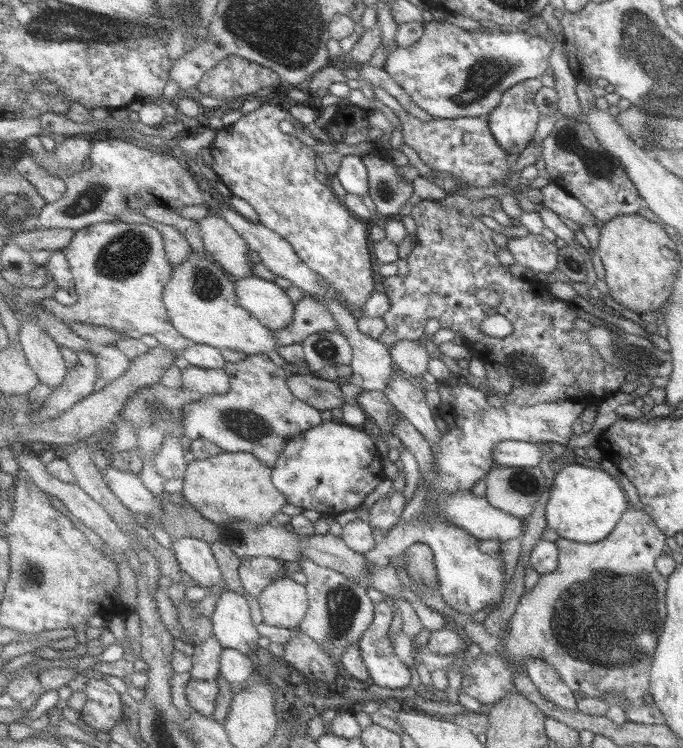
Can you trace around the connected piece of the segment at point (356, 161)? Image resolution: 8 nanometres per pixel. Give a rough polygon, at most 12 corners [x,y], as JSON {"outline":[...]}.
{"outline":[[345,156],[336,175],[350,194],[371,191],[369,166]]}

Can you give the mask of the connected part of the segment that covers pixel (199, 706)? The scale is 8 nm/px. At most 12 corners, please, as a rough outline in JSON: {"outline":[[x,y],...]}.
{"outline":[[192,678],[186,693],[192,710],[215,718],[221,693],[218,679]]}

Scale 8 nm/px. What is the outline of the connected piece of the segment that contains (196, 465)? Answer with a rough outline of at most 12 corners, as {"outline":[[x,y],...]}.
{"outline":[[226,450],[189,464],[183,493],[218,525],[274,522],[273,468]]}

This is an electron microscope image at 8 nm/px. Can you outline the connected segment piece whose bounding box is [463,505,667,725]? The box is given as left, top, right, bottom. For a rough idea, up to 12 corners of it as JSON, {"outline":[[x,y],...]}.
{"outline":[[630,505],[600,542],[558,537],[521,596],[505,648],[465,693],[516,690],[530,657],[573,692],[648,694],[667,615],[666,535]]}

